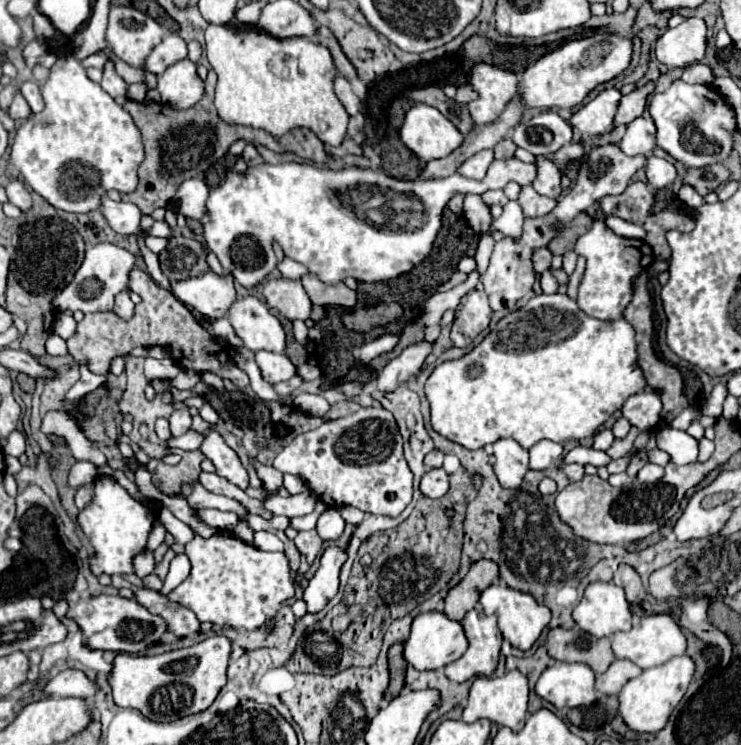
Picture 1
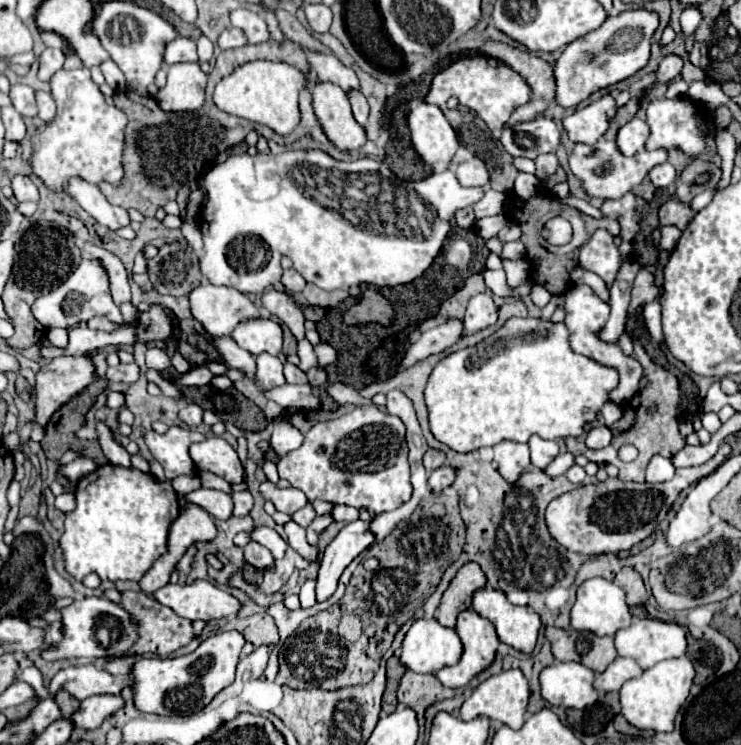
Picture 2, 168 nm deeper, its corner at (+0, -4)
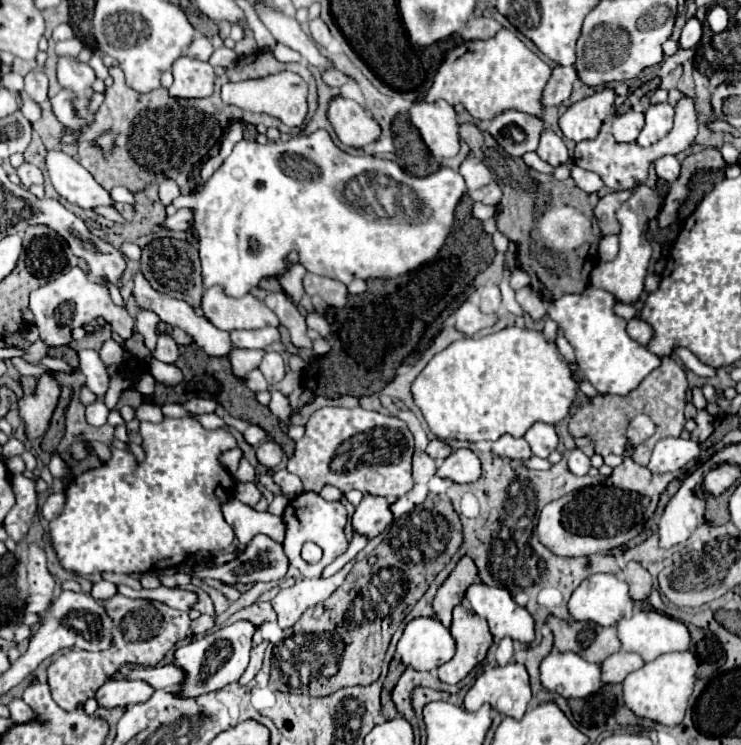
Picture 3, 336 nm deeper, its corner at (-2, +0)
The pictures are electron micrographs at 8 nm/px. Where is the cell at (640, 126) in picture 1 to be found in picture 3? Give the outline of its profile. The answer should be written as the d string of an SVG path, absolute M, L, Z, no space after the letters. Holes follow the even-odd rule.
M629 110L625 114L619 114L611 126L613 136L617 138L617 142L635 142L635 138L639 136L639 132L643 130L643 112L635 112Z

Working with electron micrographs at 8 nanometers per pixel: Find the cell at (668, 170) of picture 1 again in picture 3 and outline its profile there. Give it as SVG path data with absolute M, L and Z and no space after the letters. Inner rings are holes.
M663 156L655 162L655 170L659 174L659 178L667 180L667 182L675 182L677 176L679 176L679 170L681 170L681 164L675 156Z

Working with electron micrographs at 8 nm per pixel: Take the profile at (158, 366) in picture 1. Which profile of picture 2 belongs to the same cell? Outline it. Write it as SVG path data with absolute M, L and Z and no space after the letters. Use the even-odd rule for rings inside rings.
M149 348L147 350L147 368L153 368L157 372L163 372L169 366L171 366L171 360L165 354L165 350L159 350L159 348Z

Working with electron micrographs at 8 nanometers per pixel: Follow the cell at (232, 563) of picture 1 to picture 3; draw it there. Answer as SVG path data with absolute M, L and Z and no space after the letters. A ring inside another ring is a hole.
M117 586L117 592L127 596L127 598L145 598L145 600L157 600L157 602L163 602L171 608L177 608L177 610L189 610L193 606L193 602L197 600L197 594L193 592L187 592L187 590L181 590L181 588L165 588L165 586L159 586L157 590L133 590L129 586Z

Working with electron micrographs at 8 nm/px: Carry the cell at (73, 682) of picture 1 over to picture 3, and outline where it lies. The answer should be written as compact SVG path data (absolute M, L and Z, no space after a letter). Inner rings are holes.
M169 664L169 666L147 666L147 668L137 668L131 670L127 676L123 672L113 674L113 678L141 678L145 682L149 682L153 688L161 690L161 688L169 688L171 684L181 682L185 676L185 670L181 666Z

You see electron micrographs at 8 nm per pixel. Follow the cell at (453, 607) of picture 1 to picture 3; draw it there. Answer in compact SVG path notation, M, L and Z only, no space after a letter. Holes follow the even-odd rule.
M463 556L455 570L449 574L449 578L441 584L441 588L435 594L433 600L433 610L435 610L435 618L449 628L451 626L451 610L461 604L465 590L475 582L477 578L477 566L469 556Z

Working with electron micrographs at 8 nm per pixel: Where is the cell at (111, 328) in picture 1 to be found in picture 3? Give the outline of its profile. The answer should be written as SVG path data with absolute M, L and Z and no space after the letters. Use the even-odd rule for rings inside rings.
M47 374L45 378L39 380L35 394L23 396L17 406L19 406L19 416L25 422L25 436L27 440L35 440L45 434L51 414L57 406L59 398L59 384Z

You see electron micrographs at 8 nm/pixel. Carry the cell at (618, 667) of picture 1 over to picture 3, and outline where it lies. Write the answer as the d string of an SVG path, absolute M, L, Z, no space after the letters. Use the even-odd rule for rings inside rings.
M619 650L611 654L603 664L601 664L601 682L603 684L617 684L623 682L627 674L639 670L643 666L643 658L639 654L631 654L625 650Z

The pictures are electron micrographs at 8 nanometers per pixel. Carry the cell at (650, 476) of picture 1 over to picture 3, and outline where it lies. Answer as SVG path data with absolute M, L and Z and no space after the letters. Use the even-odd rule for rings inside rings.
M673 436L661 438L653 448L653 456L647 468L653 474L675 472L697 456L699 456L699 444L695 440L683 440L683 438L673 438Z

